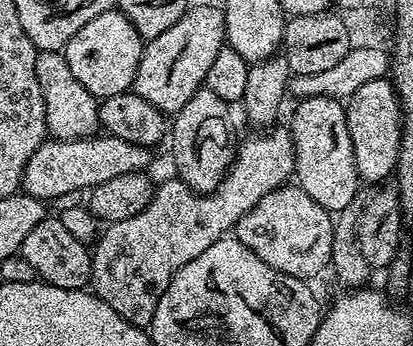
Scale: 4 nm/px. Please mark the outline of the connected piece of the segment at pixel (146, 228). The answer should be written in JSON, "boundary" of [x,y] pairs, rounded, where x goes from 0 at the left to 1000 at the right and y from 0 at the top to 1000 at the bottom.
{"boundary":[[[659,364],[634,384],[608,384],[617,390],[603,393],[588,416],[576,416],[559,483],[521,552],[482,561],[443,529],[441,517],[414,512],[373,543],[373,564],[341,616],[312,636],[252,653],[240,705],[220,725],[218,827],[225,850],[254,870],[254,882],[264,882],[274,905],[303,916],[303,928],[312,928],[324,945],[363,948],[380,870],[390,870],[390,847],[400,847],[421,795],[441,772],[458,766],[458,754],[487,743],[487,731],[496,731],[506,708],[542,688],[567,659],[569,642],[603,616],[603,604],[613,604],[613,592],[622,592],[632,569],[642,569],[642,558],[661,558],[661,546],[688,538],[712,509],[714,413],[705,402],[702,376],[692,364],[676,364]]]}

